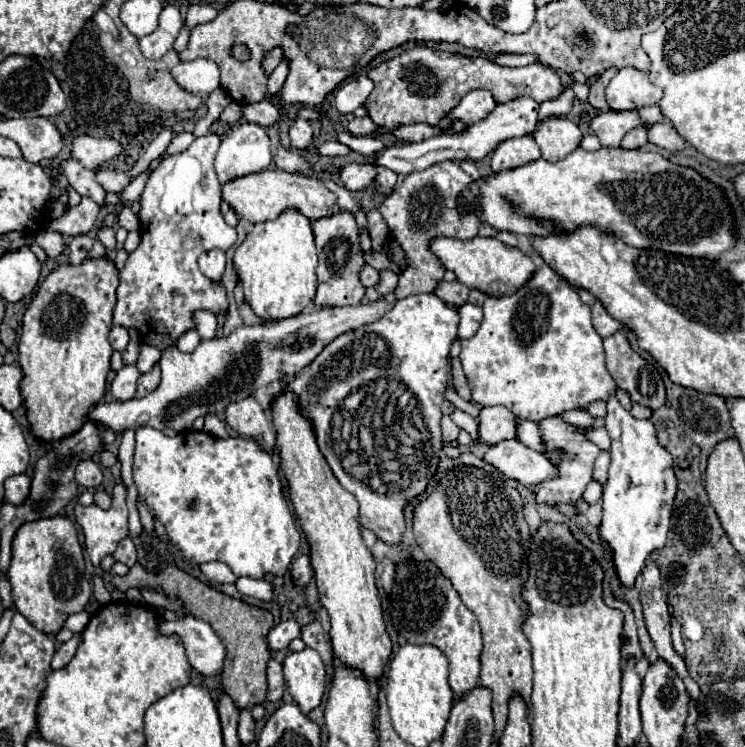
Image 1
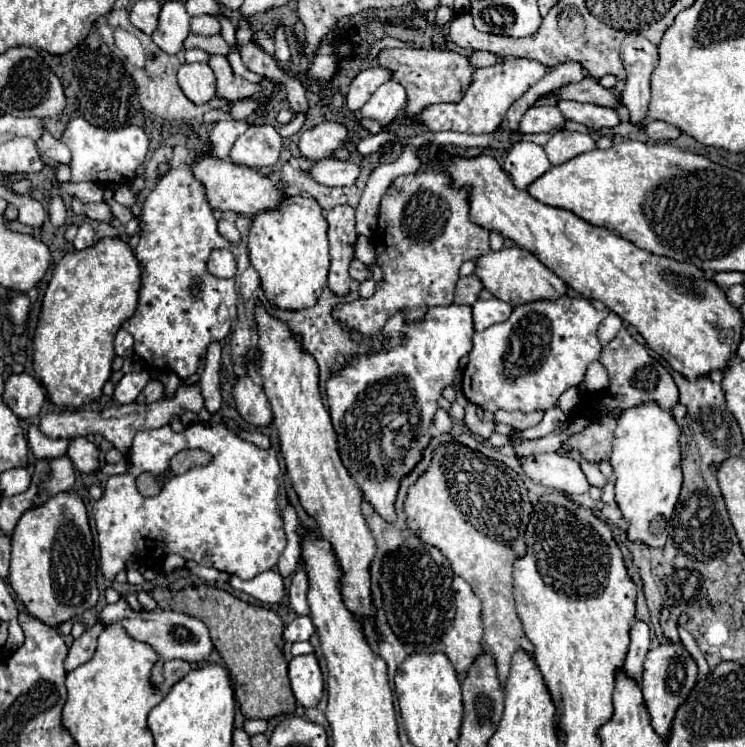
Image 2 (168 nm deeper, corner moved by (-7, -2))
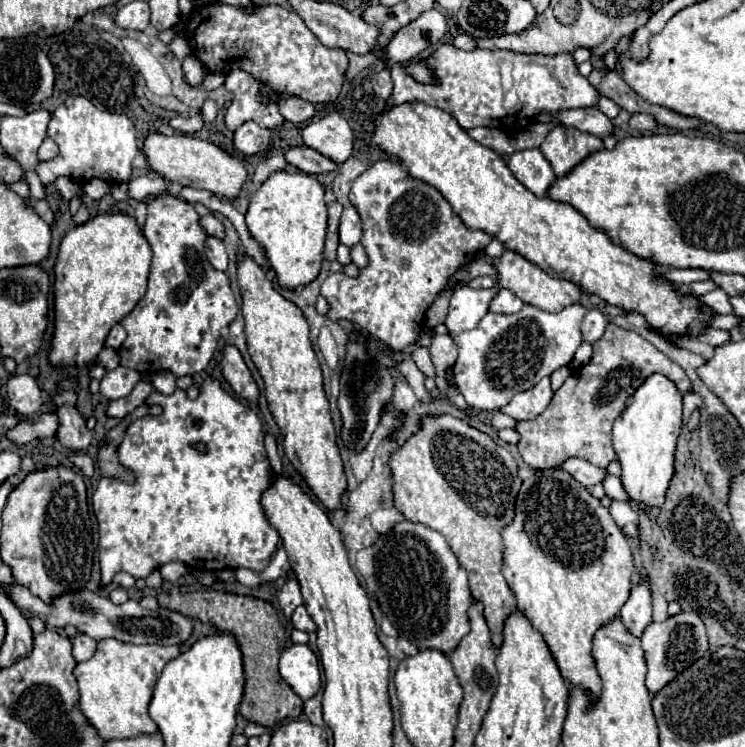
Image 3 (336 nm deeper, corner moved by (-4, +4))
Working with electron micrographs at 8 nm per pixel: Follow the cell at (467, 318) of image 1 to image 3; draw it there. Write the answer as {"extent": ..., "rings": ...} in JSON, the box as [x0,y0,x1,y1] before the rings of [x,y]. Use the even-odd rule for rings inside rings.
{"extent":[490,288,524,314],"rings":[[[502,288],[498,292],[498,296],[492,300],[490,310],[492,312],[500,312],[500,314],[514,314],[514,312],[522,310],[522,306],[524,306],[524,302],[516,294],[512,294],[510,290]]]}

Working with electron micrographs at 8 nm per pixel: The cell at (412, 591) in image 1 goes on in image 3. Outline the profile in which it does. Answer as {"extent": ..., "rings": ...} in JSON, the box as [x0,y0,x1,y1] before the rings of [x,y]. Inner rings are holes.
{"extent":[372,520,472,654],"rings":[[[404,520],[398,522],[392,532],[382,534],[372,550],[378,586],[376,600],[398,634],[414,642],[418,650],[436,648],[444,654],[452,652],[462,636],[468,634],[472,592],[466,570],[458,564],[458,558],[442,534],[424,524]]]}

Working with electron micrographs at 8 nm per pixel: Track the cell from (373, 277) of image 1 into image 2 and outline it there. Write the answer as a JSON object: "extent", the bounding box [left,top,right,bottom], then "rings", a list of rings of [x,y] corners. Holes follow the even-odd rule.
{"extent":[349,260,371,282],"rings":[[[353,260],[353,262],[351,262],[351,266],[349,266],[349,274],[351,274],[351,278],[357,280],[357,282],[365,282],[365,280],[371,278],[369,268],[367,268],[361,260]]]}

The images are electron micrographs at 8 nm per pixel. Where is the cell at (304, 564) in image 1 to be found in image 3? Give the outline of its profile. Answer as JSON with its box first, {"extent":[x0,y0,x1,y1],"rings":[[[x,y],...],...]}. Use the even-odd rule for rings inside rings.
{"extent":[278,580,302,620],"rings":[[[288,580],[280,594],[278,594],[278,602],[280,602],[280,608],[284,612],[284,616],[290,620],[292,612],[302,604],[302,594],[300,594],[300,586],[296,580]]]}

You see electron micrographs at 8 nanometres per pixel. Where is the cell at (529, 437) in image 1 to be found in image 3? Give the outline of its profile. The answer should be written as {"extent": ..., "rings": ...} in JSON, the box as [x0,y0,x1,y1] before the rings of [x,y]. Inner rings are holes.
{"extent":[604,474,636,506],"rings":[[[608,474],[608,480],[604,480],[604,490],[606,490],[606,496],[610,496],[612,500],[622,500],[622,502],[628,502],[630,506],[636,504],[636,502],[626,494],[620,478],[616,478],[616,476],[610,476],[610,474]]]}

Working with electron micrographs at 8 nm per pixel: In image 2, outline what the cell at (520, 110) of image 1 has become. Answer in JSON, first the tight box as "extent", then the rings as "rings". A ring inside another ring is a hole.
{"extent":[519,106,565,134],"rings":[[[531,106],[519,122],[519,132],[523,134],[551,132],[553,128],[561,126],[563,120],[565,118],[557,106]]]}

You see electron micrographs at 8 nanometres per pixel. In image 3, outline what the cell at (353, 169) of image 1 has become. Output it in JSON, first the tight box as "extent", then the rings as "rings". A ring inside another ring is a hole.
{"extent":[284,146,338,176],"rings":[[[288,146],[288,148],[284,148],[284,158],[294,168],[298,168],[306,174],[312,174],[312,176],[338,168],[330,158],[322,156],[320,152],[308,148],[308,146]]]}

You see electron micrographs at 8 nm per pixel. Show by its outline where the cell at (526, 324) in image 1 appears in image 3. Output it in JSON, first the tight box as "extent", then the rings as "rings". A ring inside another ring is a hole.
{"extent":[454,304,586,412],"rings":[[[526,304],[516,314],[488,312],[474,330],[454,336],[458,358],[454,362],[454,384],[476,410],[496,412],[506,406],[514,394],[534,388],[544,376],[568,366],[576,348],[582,344],[580,320],[586,308],[580,304],[568,306],[562,312],[550,314]]]}

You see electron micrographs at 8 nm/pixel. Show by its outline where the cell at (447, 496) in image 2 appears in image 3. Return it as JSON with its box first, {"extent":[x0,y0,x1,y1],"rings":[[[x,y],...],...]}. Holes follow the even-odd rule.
{"extent":[388,414,522,646],"rings":[[[426,414],[420,418],[420,430],[390,454],[388,466],[392,470],[394,508],[400,510],[406,520],[430,526],[432,530],[444,536],[444,540],[456,554],[460,566],[468,572],[472,596],[484,604],[484,616],[492,632],[494,646],[500,646],[504,620],[516,608],[516,598],[500,572],[502,550],[504,550],[500,528],[512,522],[516,492],[520,490],[522,484],[522,480],[516,474],[516,460],[506,448],[498,446],[488,434],[472,428],[464,420],[458,420],[450,414],[440,414],[440,416]]]}

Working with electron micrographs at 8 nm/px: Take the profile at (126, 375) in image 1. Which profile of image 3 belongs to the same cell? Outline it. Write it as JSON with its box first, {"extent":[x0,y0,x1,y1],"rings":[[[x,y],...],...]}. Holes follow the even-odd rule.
{"extent":[100,366,140,400],"rings":[[[118,366],[110,372],[106,372],[106,376],[100,380],[100,392],[108,400],[118,400],[118,398],[128,396],[138,380],[140,380],[140,372],[136,372],[132,368]]]}

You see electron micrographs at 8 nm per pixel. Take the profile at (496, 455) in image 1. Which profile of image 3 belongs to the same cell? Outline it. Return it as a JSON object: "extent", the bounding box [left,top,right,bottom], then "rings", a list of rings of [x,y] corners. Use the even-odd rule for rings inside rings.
{"extent":[562,458,606,488],"rings":[[[568,458],[564,464],[562,464],[562,470],[570,472],[582,486],[586,488],[592,488],[594,484],[600,484],[604,478],[606,478],[606,468],[598,468],[598,466],[592,466],[588,464],[586,460],[580,460],[580,458]]]}

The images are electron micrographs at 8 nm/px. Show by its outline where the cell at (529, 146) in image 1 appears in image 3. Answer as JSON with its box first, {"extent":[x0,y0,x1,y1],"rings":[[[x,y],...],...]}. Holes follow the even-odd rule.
{"extent":[508,148,556,198],"rings":[[[538,148],[514,152],[508,160],[512,174],[538,198],[544,198],[556,180],[556,174]]]}

